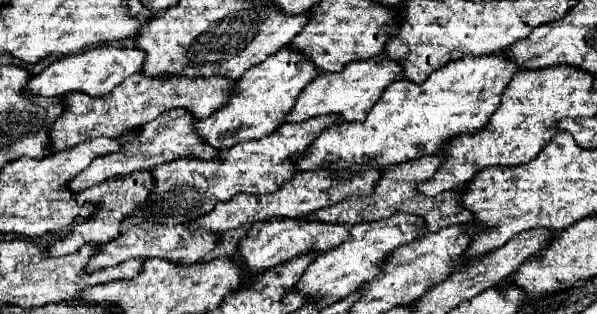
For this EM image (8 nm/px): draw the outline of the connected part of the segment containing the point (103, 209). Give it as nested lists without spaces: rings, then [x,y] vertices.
[[[134,171],[132,175],[112,177],[112,179],[106,179],[104,183],[100,183],[96,187],[90,187],[88,191],[80,191],[76,195],[78,203],[92,201],[98,209],[86,223],[74,227],[64,239],[56,241],[50,247],[50,255],[54,255],[54,257],[70,255],[70,253],[74,253],[78,247],[82,247],[86,243],[108,243],[108,241],[120,237],[120,229],[118,227],[122,225],[122,221],[126,217],[136,213],[136,207],[140,207],[140,203],[144,203],[144,199],[148,199],[148,191],[152,191],[152,175],[148,175],[148,171]]]

